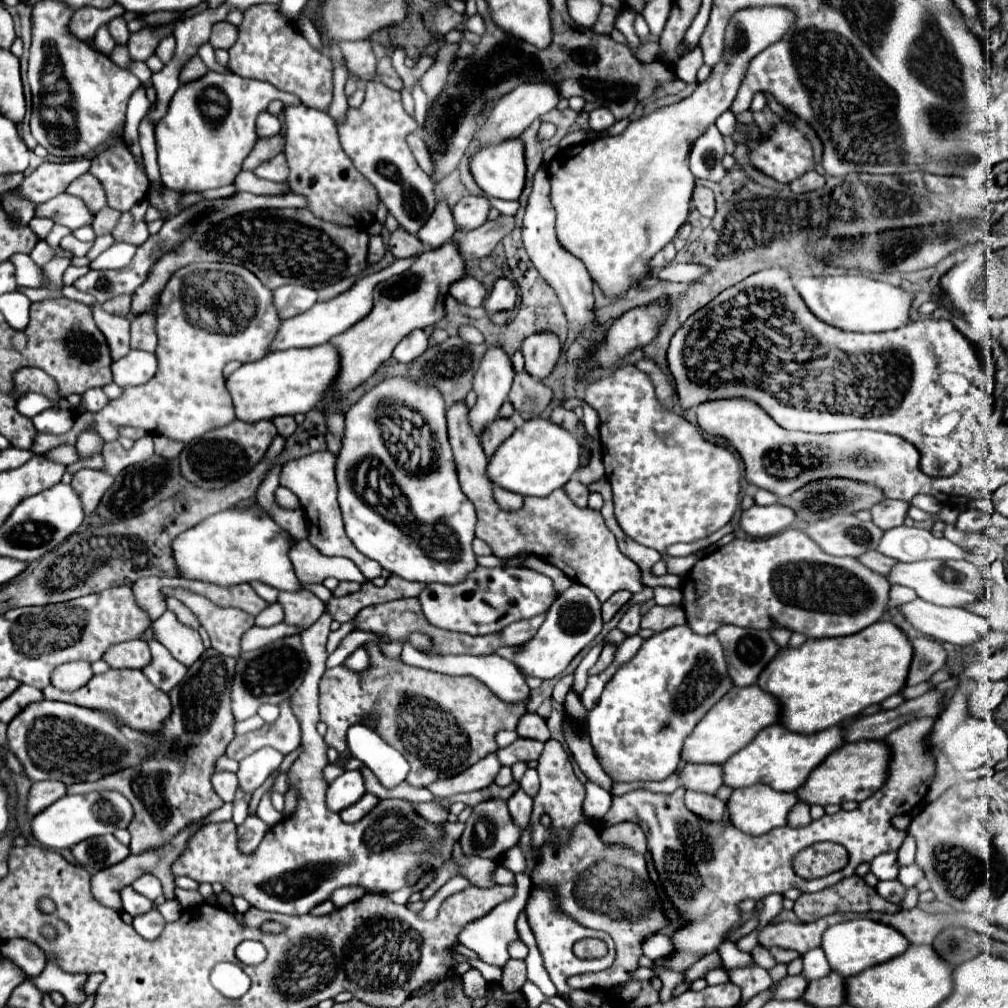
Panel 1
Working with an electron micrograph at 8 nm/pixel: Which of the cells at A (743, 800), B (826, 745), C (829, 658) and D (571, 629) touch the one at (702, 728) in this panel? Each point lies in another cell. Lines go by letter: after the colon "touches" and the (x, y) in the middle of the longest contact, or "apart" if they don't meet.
A: apart
B: touches (749, 741)
C: touches (772, 695)
D: apart

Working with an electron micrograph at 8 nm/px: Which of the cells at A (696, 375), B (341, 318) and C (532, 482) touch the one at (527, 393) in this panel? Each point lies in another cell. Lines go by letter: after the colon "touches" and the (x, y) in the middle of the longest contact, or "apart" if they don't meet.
A: apart
B: apart
C: touches (533, 418)

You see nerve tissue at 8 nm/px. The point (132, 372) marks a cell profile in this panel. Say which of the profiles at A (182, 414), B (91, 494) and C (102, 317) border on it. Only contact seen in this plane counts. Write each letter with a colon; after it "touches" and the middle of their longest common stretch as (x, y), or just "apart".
A: touches (150, 378)
B: apart
C: touches (121, 357)

